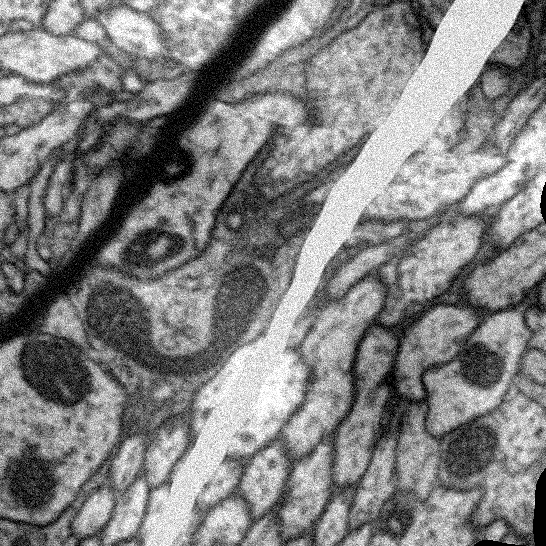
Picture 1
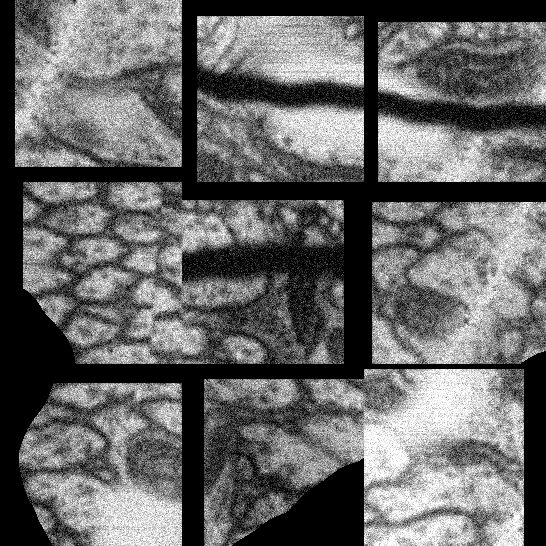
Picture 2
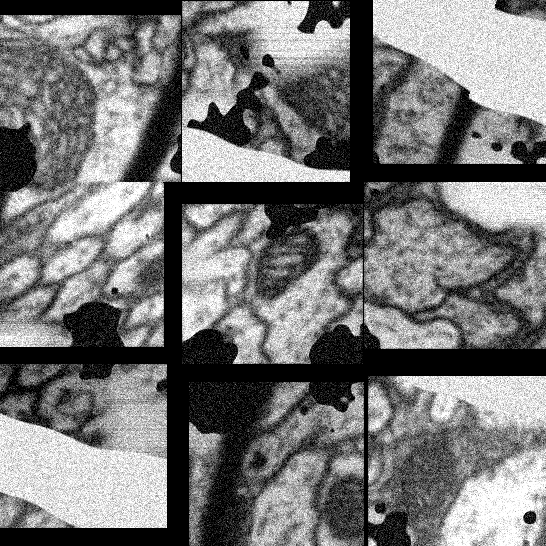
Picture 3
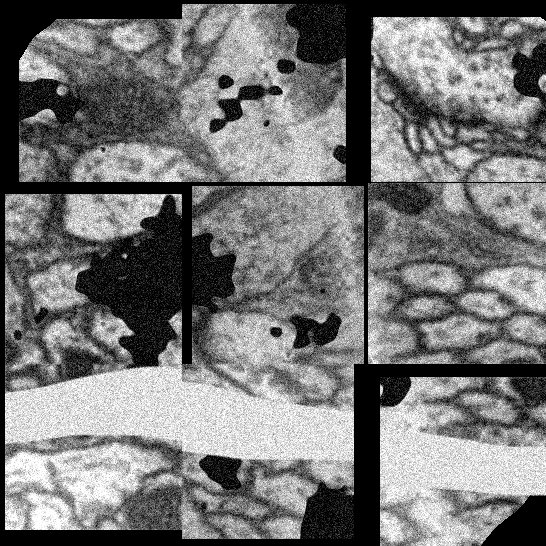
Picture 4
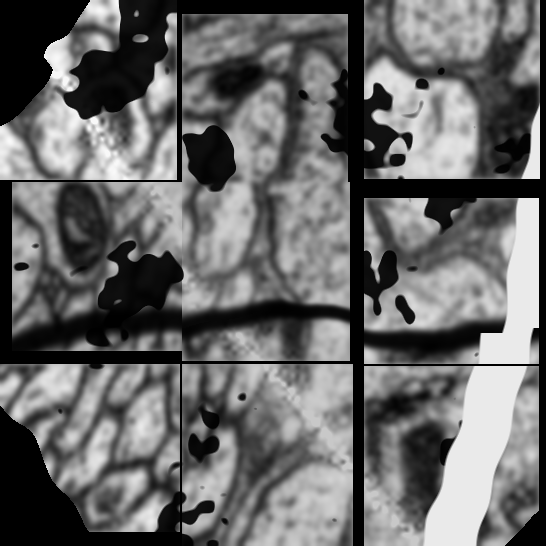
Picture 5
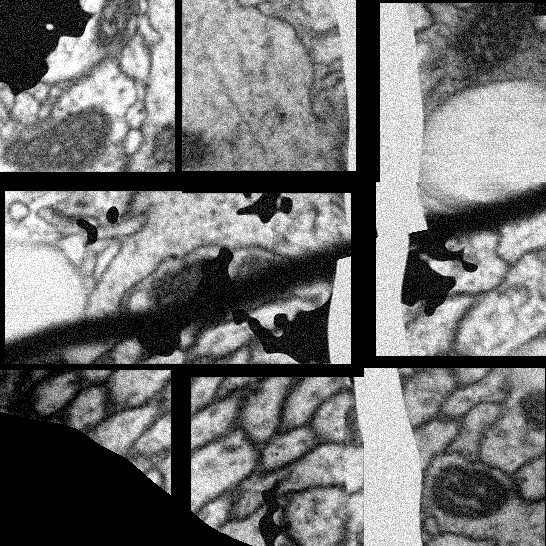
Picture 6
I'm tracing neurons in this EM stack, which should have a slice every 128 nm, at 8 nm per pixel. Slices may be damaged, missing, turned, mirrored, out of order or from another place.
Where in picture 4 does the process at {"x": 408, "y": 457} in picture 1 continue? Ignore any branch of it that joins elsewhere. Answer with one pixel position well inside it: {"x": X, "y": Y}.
{"x": 241, "y": 534}

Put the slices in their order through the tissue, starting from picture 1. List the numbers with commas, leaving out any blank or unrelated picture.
1, 2, 3, 4, 5, 6

